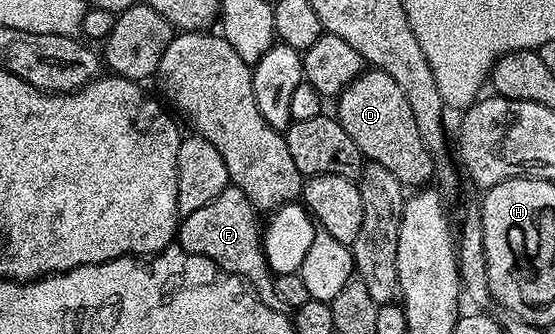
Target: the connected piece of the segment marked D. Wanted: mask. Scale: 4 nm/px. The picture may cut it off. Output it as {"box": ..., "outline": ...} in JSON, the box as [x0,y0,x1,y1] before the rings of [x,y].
{"box":[337,69,435,189],"outline":[[[374,69],[364,70],[351,83],[347,84],[342,92],[337,96],[339,102],[339,112],[337,118],[339,124],[357,141],[357,149],[373,163],[385,165],[397,181],[401,181],[404,188],[419,189],[432,182],[435,166],[431,160],[431,155],[425,149],[425,141],[421,141],[421,133],[417,133],[417,121],[413,121],[413,109],[409,109],[409,101],[405,101],[405,93],[401,93],[401,85],[389,77],[389,73]]]}

